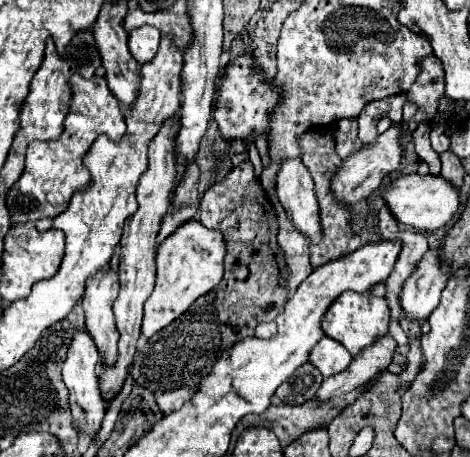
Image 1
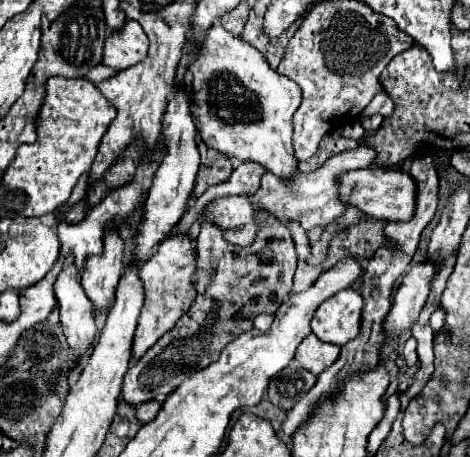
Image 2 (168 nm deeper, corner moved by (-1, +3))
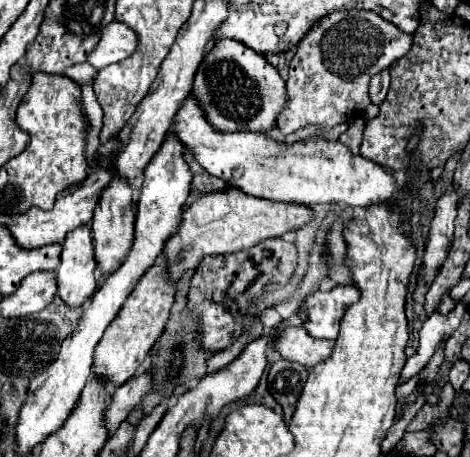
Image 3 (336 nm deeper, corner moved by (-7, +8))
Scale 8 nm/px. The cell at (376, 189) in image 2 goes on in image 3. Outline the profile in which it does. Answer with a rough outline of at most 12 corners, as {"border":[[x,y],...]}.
{"border":[[191,94],[169,134],[249,196],[355,208],[391,172],[335,140],[215,132]]}

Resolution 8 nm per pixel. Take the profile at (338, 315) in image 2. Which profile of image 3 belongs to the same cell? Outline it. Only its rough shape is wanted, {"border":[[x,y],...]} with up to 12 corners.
{"border":[[337,284],[299,306],[313,338],[335,340],[343,310],[359,290]]}

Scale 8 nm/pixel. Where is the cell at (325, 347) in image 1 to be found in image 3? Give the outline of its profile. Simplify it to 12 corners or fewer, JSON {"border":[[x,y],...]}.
{"border":[[305,328],[273,336],[275,352],[305,368],[331,354],[333,340],[317,340]]}

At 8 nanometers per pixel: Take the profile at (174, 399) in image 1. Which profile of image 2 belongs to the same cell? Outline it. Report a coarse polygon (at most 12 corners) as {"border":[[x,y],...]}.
{"border":[[145,401],[137,409],[139,421],[149,423],[161,409],[159,401]]}

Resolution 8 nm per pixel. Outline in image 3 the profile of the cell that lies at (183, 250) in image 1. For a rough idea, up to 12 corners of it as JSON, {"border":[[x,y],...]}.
{"border":[[165,262],[145,272],[93,352],[125,384],[161,336],[175,300]]}

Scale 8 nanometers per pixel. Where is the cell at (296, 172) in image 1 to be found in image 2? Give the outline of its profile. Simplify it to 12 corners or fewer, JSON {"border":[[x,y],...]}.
{"border":[[221,25],[193,53],[205,145],[295,179],[301,87]]}

